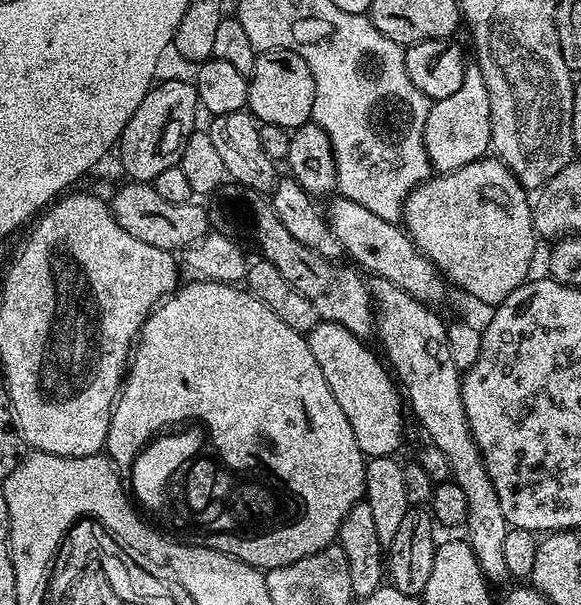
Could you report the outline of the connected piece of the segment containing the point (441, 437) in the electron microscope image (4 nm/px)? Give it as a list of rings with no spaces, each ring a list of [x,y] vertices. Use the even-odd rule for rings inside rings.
[[[371,277],[368,285],[370,301],[376,311],[376,338],[382,341],[385,359],[404,391],[409,409],[410,406],[414,409],[419,424],[430,437],[427,439],[440,448],[440,452],[444,452],[452,480],[468,499],[465,541],[470,543],[476,564],[480,564],[480,572],[487,583],[507,581],[510,573],[504,564],[504,536],[508,536],[512,527],[504,516],[504,508],[500,508],[500,496],[468,428],[462,399],[462,379],[456,364],[452,364],[452,355],[448,353],[447,323],[442,322],[441,316],[434,311],[437,309],[416,300],[388,280]]]

